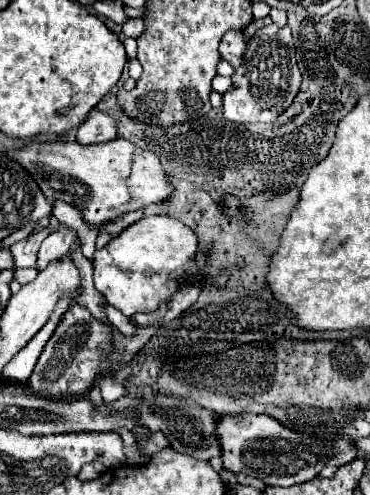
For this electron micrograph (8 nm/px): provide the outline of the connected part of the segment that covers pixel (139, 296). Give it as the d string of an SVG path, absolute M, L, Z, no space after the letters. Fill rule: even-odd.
M165 215L143 217L141 221L129 225L121 235L111 239L103 249L95 251L95 289L105 297L107 305L119 309L123 315L131 317L135 313L155 311L171 293L175 293L179 279L191 275L191 255L197 251L195 233L181 221Z

